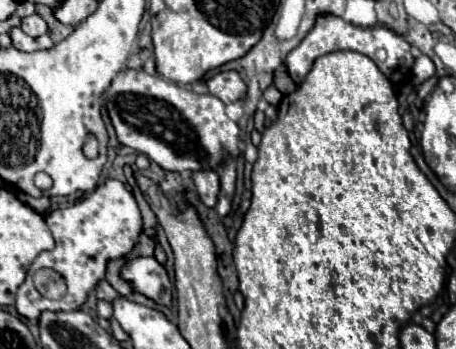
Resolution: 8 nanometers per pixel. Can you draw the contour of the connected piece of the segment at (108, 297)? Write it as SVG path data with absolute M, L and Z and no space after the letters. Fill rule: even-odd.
M101 281L101 285L97 285L95 293L97 293L97 299L105 299L105 301L109 301L109 303L113 303L117 297L121 297L107 281Z

